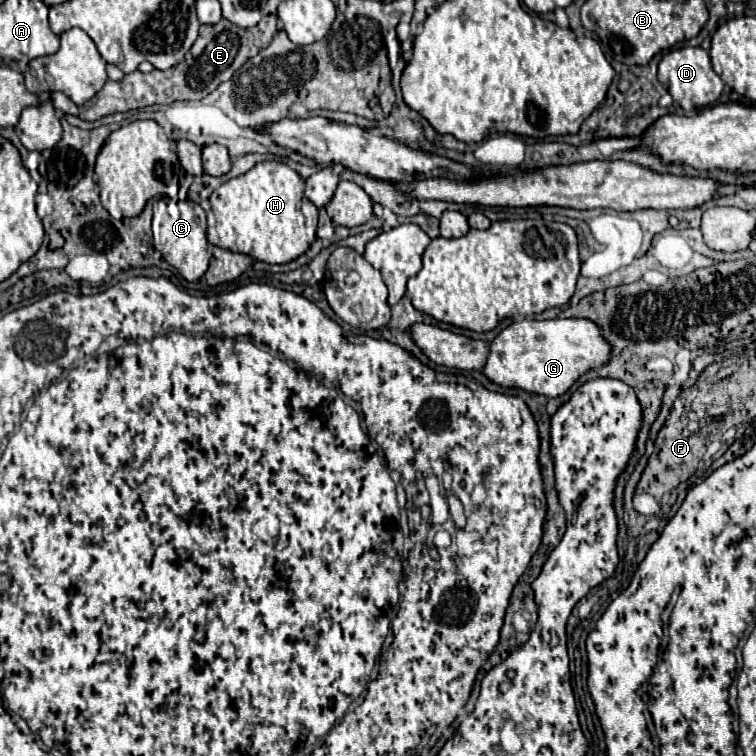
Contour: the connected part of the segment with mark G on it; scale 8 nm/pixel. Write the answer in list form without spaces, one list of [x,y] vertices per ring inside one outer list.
[[[516,319],[506,329],[502,329],[488,345],[490,345],[490,353],[486,357],[484,375],[492,383],[502,387],[518,387],[546,397],[564,395],[582,373],[604,365],[610,357],[610,345],[604,341],[598,325],[588,319],[550,319],[550,321]]]

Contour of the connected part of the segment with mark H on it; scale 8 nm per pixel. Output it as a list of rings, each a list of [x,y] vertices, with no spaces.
[[[262,161],[256,163],[248,173],[234,177],[220,185],[200,206],[206,212],[207,239],[210,245],[250,255],[264,263],[290,263],[304,255],[310,245],[316,241],[318,225],[318,207],[304,195],[304,179],[280,161]]]

